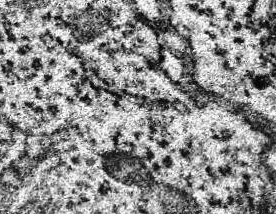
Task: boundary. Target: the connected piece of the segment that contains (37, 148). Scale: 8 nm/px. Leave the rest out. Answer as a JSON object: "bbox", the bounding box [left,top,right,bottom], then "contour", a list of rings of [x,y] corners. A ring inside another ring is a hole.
{"bbox":[25,135,50,159],"contour":[[[27,135],[26,138],[29,144],[29,147],[26,151],[25,157],[31,157],[31,158],[35,158],[35,159],[39,159],[40,156],[44,153],[46,153],[46,151],[49,149],[50,145],[48,144],[47,139],[44,140],[42,139],[41,141],[38,140],[37,137],[35,137],[34,135]]]}

